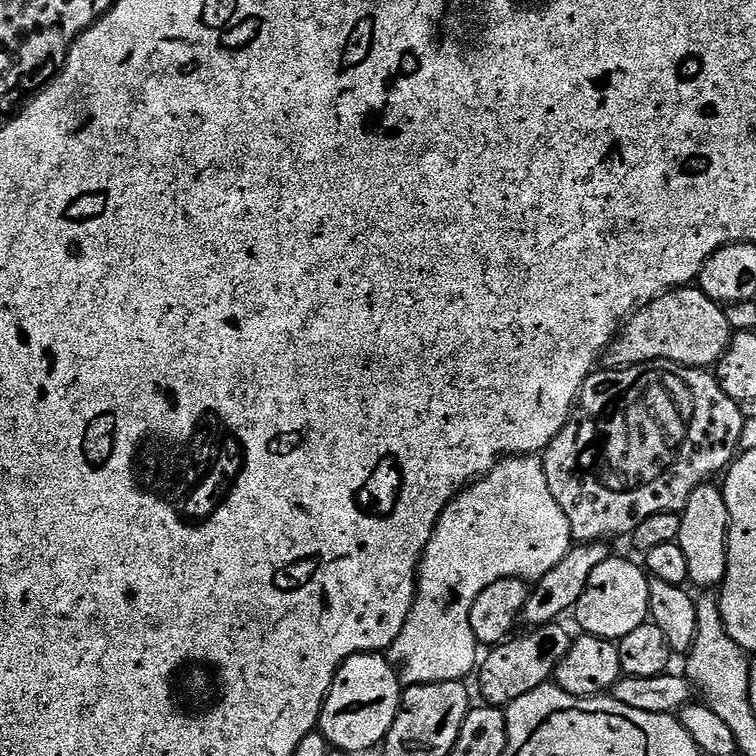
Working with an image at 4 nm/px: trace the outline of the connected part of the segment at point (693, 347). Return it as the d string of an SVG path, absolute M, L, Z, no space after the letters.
M685 286L635 309L612 341L606 360L618 368L651 360L668 360L672 364L685 364L688 368L707 369L719 361L733 335L727 311L699 286Z

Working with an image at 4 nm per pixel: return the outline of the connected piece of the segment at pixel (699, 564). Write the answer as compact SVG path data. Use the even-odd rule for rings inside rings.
M715 483L698 485L686 502L680 517L680 539L682 554L686 554L688 579L700 588L712 588L723 584L728 565L728 507L724 493Z

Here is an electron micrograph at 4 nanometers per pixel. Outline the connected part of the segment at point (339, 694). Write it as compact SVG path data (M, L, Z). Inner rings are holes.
M360 652L357 656L346 658L337 670L334 682L324 700L324 709L320 711L318 731L325 736L329 745L340 752L368 752L372 747L383 745L390 726L400 709L402 685L399 676L392 668L391 659L378 652Z

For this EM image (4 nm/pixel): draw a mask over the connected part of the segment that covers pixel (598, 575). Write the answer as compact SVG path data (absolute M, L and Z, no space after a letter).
M616 554L609 555L602 566L594 566L594 574L590 574L586 590L582 590L582 598L578 598L574 609L576 624L581 633L618 642L630 634L630 630L638 630L638 626L649 619L650 580L645 569L641 565L640 568L632 560L619 560Z

